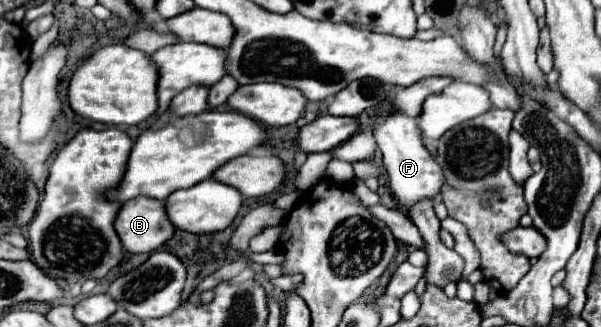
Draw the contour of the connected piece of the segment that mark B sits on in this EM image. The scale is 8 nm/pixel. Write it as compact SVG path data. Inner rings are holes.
M132 198L124 202L116 214L114 228L128 254L154 252L174 234L164 202L152 198Z

